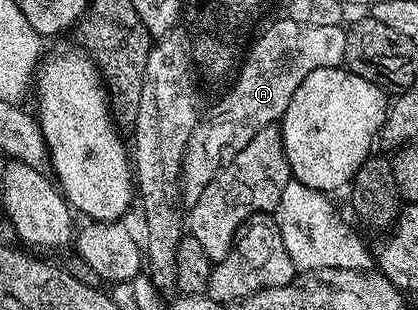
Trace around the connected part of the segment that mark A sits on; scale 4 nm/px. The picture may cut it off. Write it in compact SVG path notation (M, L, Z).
M283 18L275 24L268 25L263 30L262 37L251 48L249 45L236 73L238 81L231 86L230 93L223 100L218 100L211 106L207 116L205 113L199 119L198 125L192 130L192 138L188 138L180 181L180 200L187 209L196 206L196 198L204 194L204 186L208 186L212 178L216 178L216 174L230 157L244 150L244 146L248 146L248 142L252 142L252 138L256 138L260 130L277 125L281 121L282 115L288 110L288 102L292 102L292 94L296 94L296 86L300 86L300 82L304 82L304 78L312 74L312 70L343 67L346 58L346 33L347 29L342 24L308 26Z

